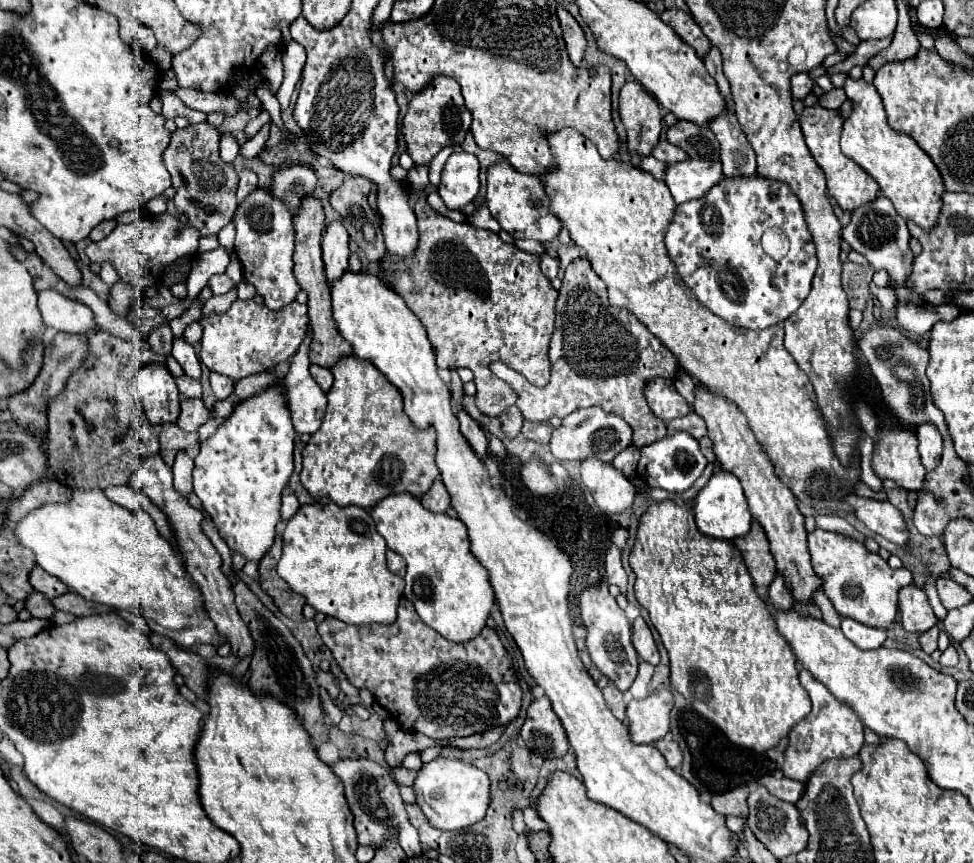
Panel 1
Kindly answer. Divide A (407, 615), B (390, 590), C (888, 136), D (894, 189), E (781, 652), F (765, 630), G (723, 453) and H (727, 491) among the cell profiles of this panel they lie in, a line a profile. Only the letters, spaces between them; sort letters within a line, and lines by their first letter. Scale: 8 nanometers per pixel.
A
B
C D
E F
G
H

